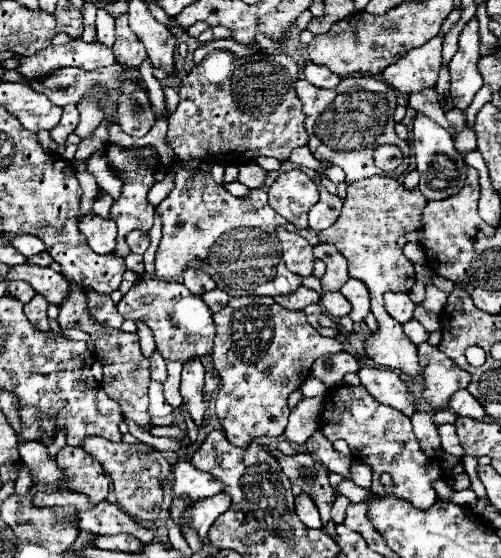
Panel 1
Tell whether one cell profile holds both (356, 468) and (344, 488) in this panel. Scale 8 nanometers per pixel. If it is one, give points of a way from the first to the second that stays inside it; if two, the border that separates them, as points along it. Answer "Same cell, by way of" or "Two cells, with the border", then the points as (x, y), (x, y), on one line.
Two cells, with the border (347, 480), (353, 481), (355, 485), (358, 485), (363, 489), (370, 490)

